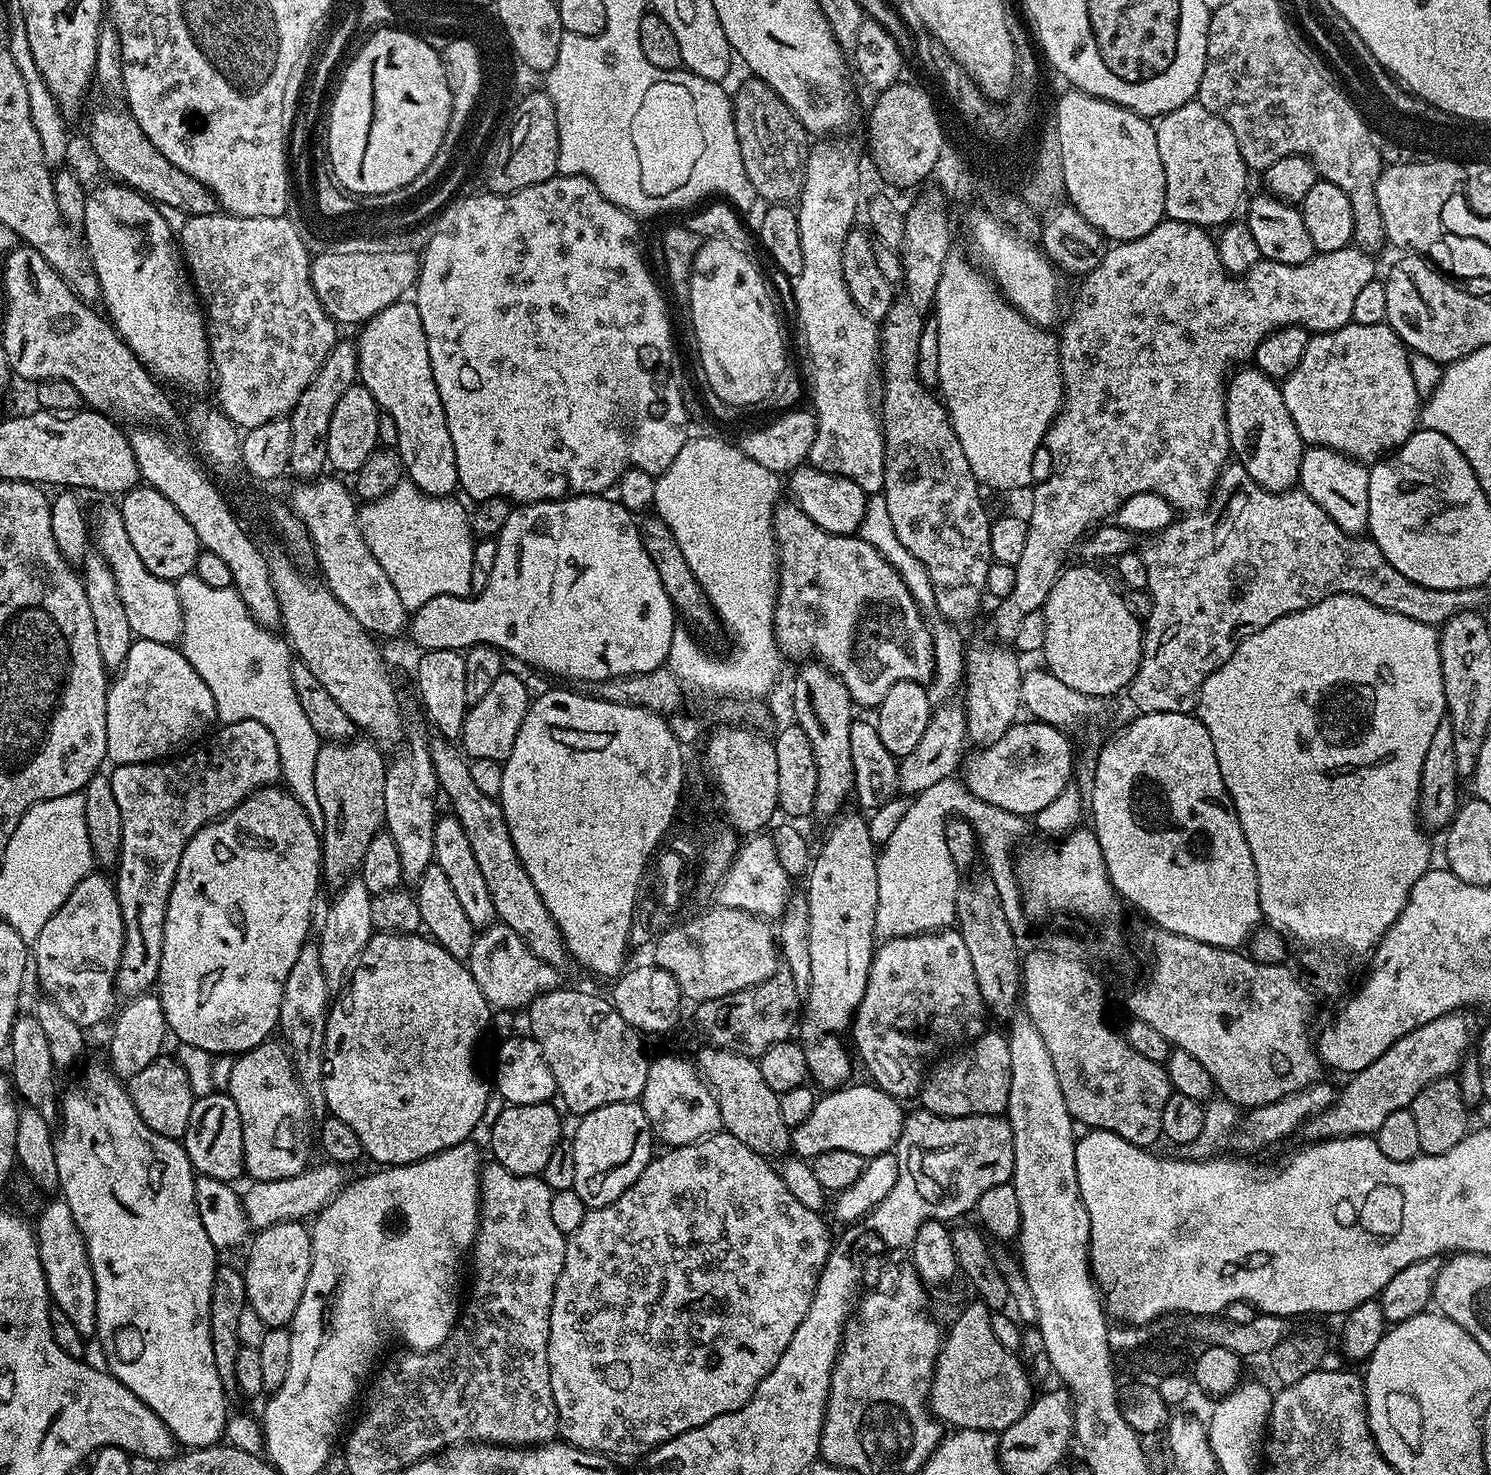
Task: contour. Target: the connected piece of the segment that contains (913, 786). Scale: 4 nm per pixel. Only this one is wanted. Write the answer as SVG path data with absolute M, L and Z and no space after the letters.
M963 703L944 704L932 713L932 721L926 726L922 734L922 742L910 750L910 754L899 757L898 782L900 792L905 797L911 798L918 795L922 790L930 790L938 782L949 779L952 772L961 767L962 759L965 757L964 744L968 740L968 723L964 712Z

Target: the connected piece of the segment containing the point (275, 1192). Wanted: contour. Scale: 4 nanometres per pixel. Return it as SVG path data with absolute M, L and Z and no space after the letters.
M323 1162L315 1168L315 1166L309 1166L304 1171L299 1172L294 1178L278 1178L277 1180L258 1180L249 1183L248 1193L243 1193L242 1199L244 1201L244 1213L248 1219L249 1225L253 1229L259 1230L262 1228L269 1228L274 1226L278 1222L286 1222L287 1220L303 1221L304 1216L307 1218L315 1217L316 1213L325 1208L332 1199L337 1196L340 1189L344 1187L346 1183L346 1177L344 1177L345 1169L341 1165L333 1164L331 1162Z

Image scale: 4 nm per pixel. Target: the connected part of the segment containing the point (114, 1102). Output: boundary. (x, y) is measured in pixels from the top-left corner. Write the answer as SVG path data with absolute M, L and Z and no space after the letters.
M100 1064L83 1065L84 1073L69 1086L63 1089L62 1099L58 1104L58 1125L60 1130L55 1133L54 1158L58 1158L58 1178L60 1179L59 1195L70 1206L70 1214L74 1214L74 1222L78 1222L78 1230L82 1230L82 1238L86 1242L90 1270L94 1274L96 1287L96 1335L95 1339L104 1351L104 1362L107 1371L130 1394L142 1398L154 1414L170 1430L177 1445L188 1450L211 1448L225 1435L225 1428L230 1417L228 1410L229 1397L222 1386L222 1378L218 1378L217 1367L214 1366L213 1347L211 1346L210 1330L210 1298L214 1287L215 1272L218 1267L218 1249L210 1242L206 1230L202 1226L202 1218L198 1218L198 1206L194 1202L194 1186L197 1173L192 1167L183 1143L171 1140L146 1126L142 1118L138 1118L138 1110L134 1110L134 1102L130 1102L130 1094L125 1081L112 1071L111 1067Z

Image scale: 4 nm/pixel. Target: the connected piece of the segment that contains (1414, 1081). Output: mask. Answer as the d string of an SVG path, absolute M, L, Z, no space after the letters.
M1463 1011L1448 1012L1445 1016L1434 1018L1434 1022L1426 1022L1421 1028L1410 1030L1410 1034L1398 1038L1398 1042L1394 1042L1394 1046L1390 1046L1390 1050L1386 1050L1386 1054L1382 1054L1377 1060L1370 1062L1370 1066L1366 1066L1366 1070L1355 1073L1349 1079L1352 1081L1341 1092L1339 1089L1335 1093L1329 1108L1306 1121L1302 1129L1303 1135L1308 1135L1307 1139L1312 1142L1335 1140L1346 1136L1372 1136L1382 1126L1382 1122L1386 1122L1386 1117L1394 1114L1394 1110L1409 1107L1418 1093L1426 1086L1430 1086L1430 1082L1453 1075L1464 1063L1469 1055L1468 1047L1471 1044L1473 1047L1474 1044L1472 1020L1468 1016L1471 1015L1465 1014Z

